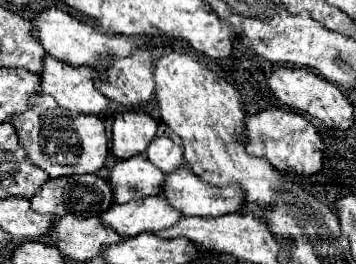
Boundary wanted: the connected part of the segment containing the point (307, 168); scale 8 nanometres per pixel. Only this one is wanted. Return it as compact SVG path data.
M266 109L262 113L250 115L246 119L246 135L250 139L248 153L256 157L266 157L282 173L294 173L306 177L322 171L324 141L318 135L316 127L296 111Z

